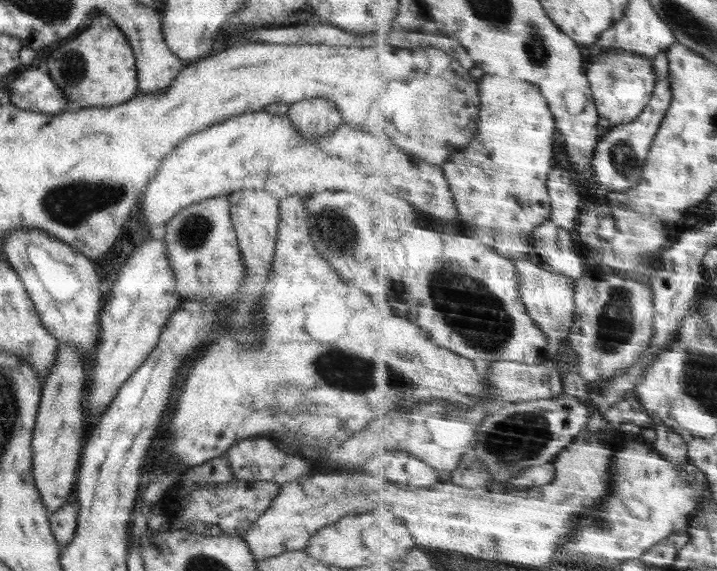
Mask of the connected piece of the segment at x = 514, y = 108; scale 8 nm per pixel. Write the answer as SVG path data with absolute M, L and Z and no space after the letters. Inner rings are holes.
M486 74L482 80L482 106L480 132L465 151L457 154L443 165L446 177L453 189L457 208L467 227L480 228L480 242L513 260L529 258L534 251L534 232L552 219L549 178L554 166L554 144L556 144L556 118L550 110L549 100L537 84L531 82L508 82L506 77Z

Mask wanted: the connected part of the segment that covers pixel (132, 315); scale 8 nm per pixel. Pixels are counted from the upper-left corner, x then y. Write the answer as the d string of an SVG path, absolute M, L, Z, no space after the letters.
M148 240L140 246L140 250L134 250L132 258L122 266L120 276L116 280L114 290L110 292L110 298L104 297L99 314L100 331L98 331L98 346L94 356L94 364L90 366L89 390L86 396L86 408L88 416L98 417L108 408L108 404L118 394L118 388L142 366L150 352L156 348L160 340L160 332L179 308L181 296L178 294L174 272L170 270L170 260L166 254L165 243L162 240Z

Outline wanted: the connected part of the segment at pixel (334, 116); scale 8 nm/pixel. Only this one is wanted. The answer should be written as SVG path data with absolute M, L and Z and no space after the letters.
M318 97L289 105L290 121L306 139L316 139L334 131L343 122L334 101Z

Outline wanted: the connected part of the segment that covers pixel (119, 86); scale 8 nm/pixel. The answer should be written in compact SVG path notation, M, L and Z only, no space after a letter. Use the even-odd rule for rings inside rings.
M100 13L76 39L64 42L47 58L48 73L70 101L66 110L113 107L126 103L138 93L134 51L124 32L104 13Z

